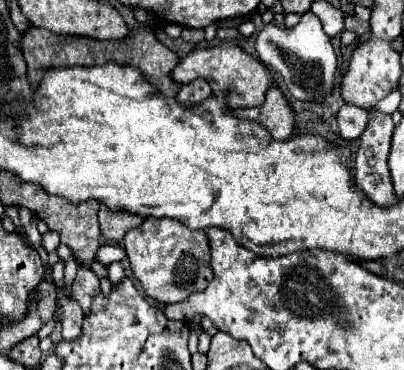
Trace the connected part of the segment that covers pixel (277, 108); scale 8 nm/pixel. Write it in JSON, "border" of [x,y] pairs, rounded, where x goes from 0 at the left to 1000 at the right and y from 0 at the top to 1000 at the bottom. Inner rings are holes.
{"border":[[[658,265],[653,286],[644,292],[609,292],[609,297],[579,297],[579,314],[604,324],[629,324],[649,335],[678,378],[713,378],[723,368],[723,314],[713,270],[698,265]]]}

